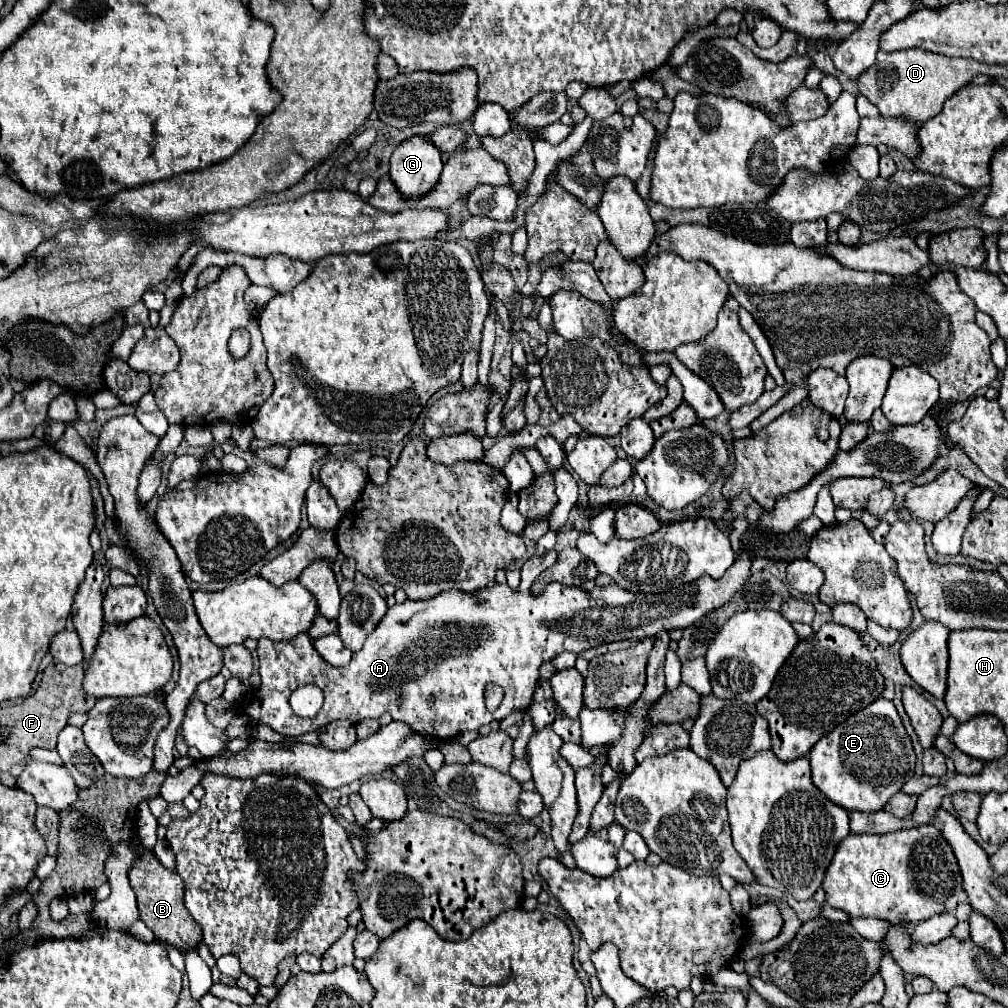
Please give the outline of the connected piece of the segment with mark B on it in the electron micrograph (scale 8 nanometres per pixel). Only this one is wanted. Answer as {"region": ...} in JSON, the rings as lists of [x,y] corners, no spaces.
{"region":[[[144,849],[140,857],[134,861],[130,873],[130,887],[136,893],[138,899],[138,909],[140,909],[140,919],[146,923],[148,929],[152,929],[158,941],[164,941],[168,945],[174,945],[178,951],[186,953],[190,949],[196,949],[198,943],[202,941],[202,931],[194,923],[194,919],[184,911],[184,883],[182,879],[160,865],[156,855],[150,849]]]}

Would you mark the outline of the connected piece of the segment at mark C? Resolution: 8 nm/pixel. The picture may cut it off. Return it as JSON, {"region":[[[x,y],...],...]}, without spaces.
{"region":[[[934,823],[900,829],[886,835],[848,835],[836,847],[836,853],[824,873],[822,889],[826,891],[826,903],[846,911],[852,917],[878,917],[888,919],[892,925],[902,921],[918,923],[940,913],[954,913],[956,905],[964,901],[964,889],[960,883],[960,871],[956,857]]]}

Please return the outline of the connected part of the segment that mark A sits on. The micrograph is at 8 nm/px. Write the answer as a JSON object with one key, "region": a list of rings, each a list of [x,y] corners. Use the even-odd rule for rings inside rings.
{"region":[[[556,551],[530,557],[522,567],[520,589],[510,589],[506,583],[490,583],[474,593],[452,589],[426,601],[406,599],[404,603],[392,605],[378,627],[368,635],[364,647],[352,653],[352,661],[346,667],[328,665],[306,633],[278,643],[260,639],[258,671],[262,681],[258,689],[252,689],[244,697],[238,711],[242,709],[250,721],[268,725],[284,737],[318,731],[338,719],[360,723],[392,711],[394,721],[406,723],[422,737],[436,741],[452,739],[462,731],[478,731],[494,719],[500,721],[512,711],[526,709],[532,703],[540,679],[540,665],[552,661],[562,651],[580,653],[602,643],[620,639],[642,641],[660,631],[690,627],[706,613],[728,603],[730,597],[744,587],[752,561],[752,557],[742,551],[724,577],[716,581],[700,577],[684,587],[656,595],[632,593],[616,585],[584,591],[562,583],[548,583],[540,595],[532,595],[532,583],[544,569],[552,567],[556,559]],[[306,683],[314,683],[324,691],[322,721],[302,719],[290,709],[290,695]],[[488,683],[496,683],[504,689],[504,701],[496,711],[488,711],[484,705],[484,689]]]}

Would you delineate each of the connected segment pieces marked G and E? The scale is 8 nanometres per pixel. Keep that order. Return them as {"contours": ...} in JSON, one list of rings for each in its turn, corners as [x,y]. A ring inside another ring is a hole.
{"contours":[[[[412,137],[394,149],[390,157],[390,179],[404,199],[416,201],[434,189],[442,167],[440,151],[428,139]]],[[[876,699],[862,711],[850,715],[808,753],[812,783],[846,811],[876,813],[914,775],[916,755],[912,741],[892,701]]]]}

